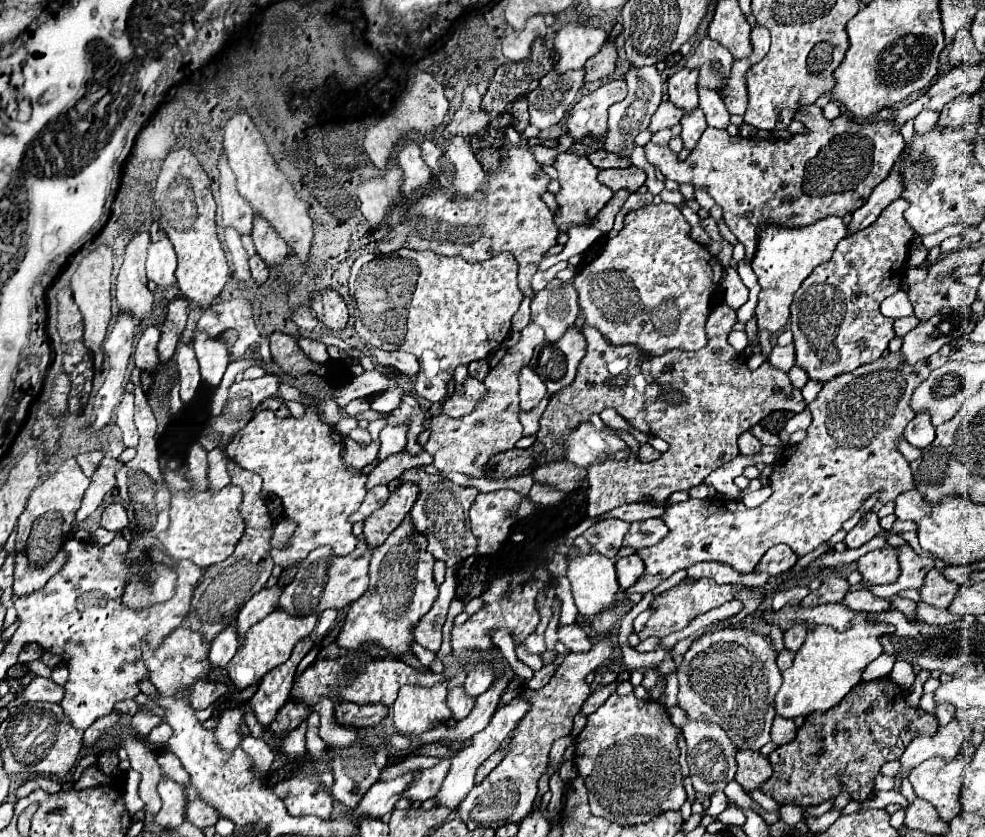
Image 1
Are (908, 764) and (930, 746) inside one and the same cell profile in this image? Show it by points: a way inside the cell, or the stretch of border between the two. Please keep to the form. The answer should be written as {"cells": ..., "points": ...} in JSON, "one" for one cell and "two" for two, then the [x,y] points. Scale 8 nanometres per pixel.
{"cells":"one","points":[[908,755]]}

